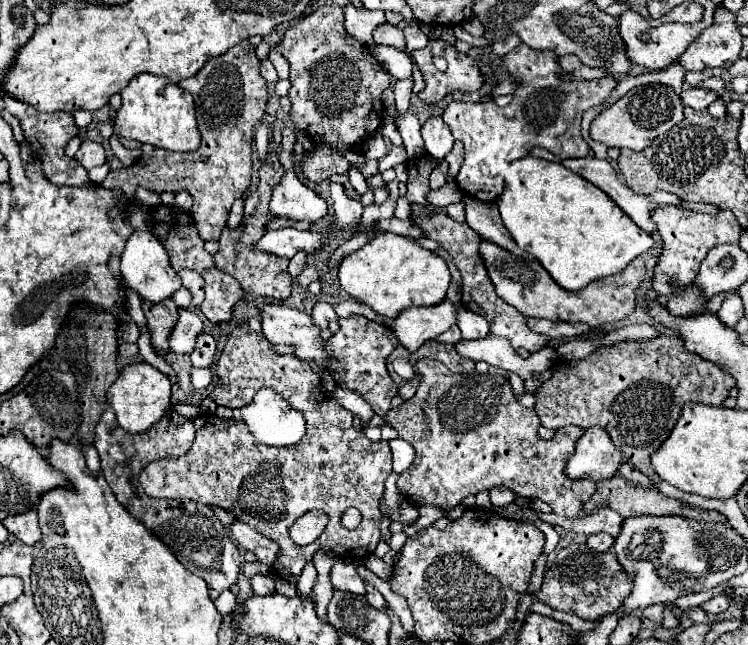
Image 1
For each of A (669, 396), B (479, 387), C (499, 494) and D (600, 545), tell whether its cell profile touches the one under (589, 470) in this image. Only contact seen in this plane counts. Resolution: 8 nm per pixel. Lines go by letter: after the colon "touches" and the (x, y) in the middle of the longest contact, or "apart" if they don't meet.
A: touches (609, 437)
B: touches (569, 459)
C: apart
D: apart

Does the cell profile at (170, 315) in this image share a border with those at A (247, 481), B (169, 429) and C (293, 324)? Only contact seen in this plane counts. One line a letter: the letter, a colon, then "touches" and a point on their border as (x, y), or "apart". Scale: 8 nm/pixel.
A: apart
B: apart
C: apart

